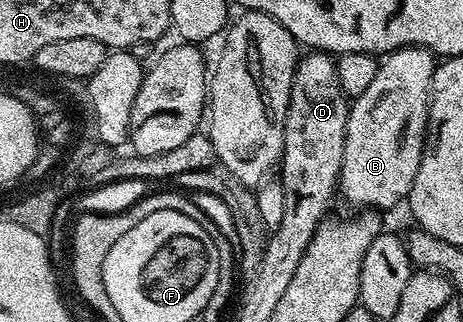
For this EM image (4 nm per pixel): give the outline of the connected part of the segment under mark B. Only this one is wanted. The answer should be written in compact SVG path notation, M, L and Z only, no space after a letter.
M399 48L380 61L374 81L350 103L338 193L354 208L382 210L408 197L424 152L436 65L427 48Z

